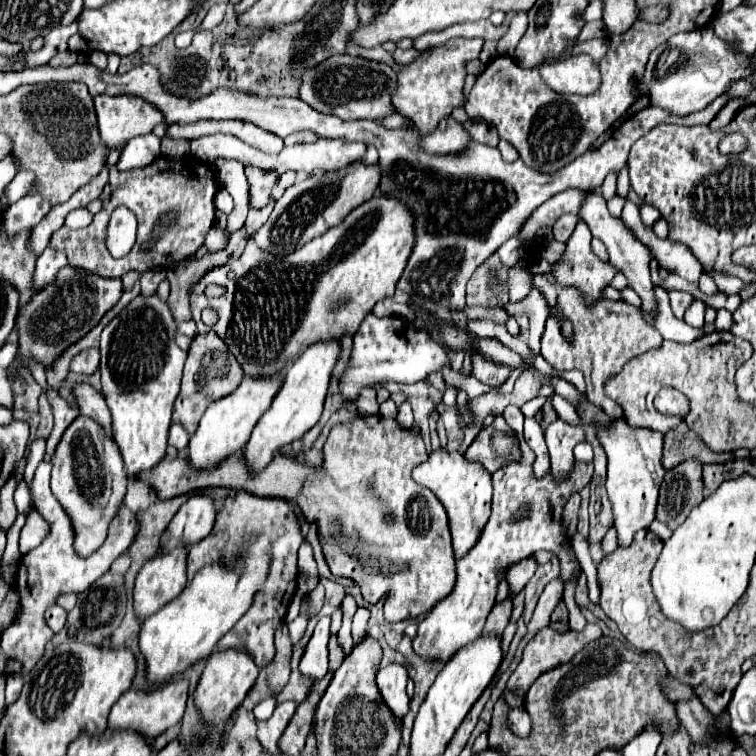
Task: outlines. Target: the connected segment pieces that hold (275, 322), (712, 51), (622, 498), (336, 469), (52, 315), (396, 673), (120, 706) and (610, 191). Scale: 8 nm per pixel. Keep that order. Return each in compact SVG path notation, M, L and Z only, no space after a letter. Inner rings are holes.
M375 194L369 202L357 206L341 226L289 256L267 254L249 240L237 260L211 268L193 284L189 304L191 310L213 308L217 312L219 320L209 330L225 340L243 374L251 378L275 376L307 346L355 334L375 302L393 296L411 254L411 242L407 206ZM209 286L221 286L223 292L209 296Z
M699 28L691 32L679 32L663 42L663 46L657 46L649 56L643 82L647 86L651 106L663 108L675 116L685 116L703 110L711 100L721 96L733 80L747 78L751 70L751 56L733 54L731 48L719 40L711 28Z
M623 416L613 418L609 426L593 424L597 438L607 454L607 496L613 504L615 528L619 544L627 546L637 530L649 528L655 518L659 484L665 476L663 466L663 434L643 426L631 426Z
M375 414L375 416L359 416L359 418L351 420L351 422L343 422L343 424L333 426L324 444L323 454L323 468L321 468L321 470L313 470L313 468L309 468L309 466L299 464L299 462L293 460L293 458L287 458L287 456L283 456L283 454L275 454L275 458L271 460L271 464L269 464L263 472L259 472L257 476L251 476L251 474L247 472L247 468L245 468L241 456L231 458L231 462L223 462L223 466L219 466L219 470L211 470L211 474L191 474L191 470L187 470L187 466L183 466L183 460L179 460L179 458L175 458L175 460L173 460L173 458L165 458L159 466L155 466L155 470L149 470L149 474L139 474L139 478L145 480L145 482L149 482L149 484L157 490L157 496L163 498L163 500L175 498L175 496L179 496L179 494L189 494L189 492L193 492L193 490L215 488L215 486L219 486L219 488L235 488L235 490L243 488L243 490L247 490L247 492L251 492L251 494L257 494L257 496L279 496L279 498L295 500L295 502L301 506L301 512L303 512L303 516L305 516L309 522L313 522L313 520L319 522L319 538L321 538L323 554L325 554L327 564L329 564L329 568L331 568L331 572L333 572L335 576L347 576L347 578L351 578L353 582L357 582L357 584L361 586L361 574L385 574L385 578L379 578L379 580L375 580L375 582L381 584L379 588L381 588L383 596L387 598L383 604L383 613L387 622L397 623L401 622L401 620L405 620L405 618L417 618L417 616L421 616L421 614L427 614L437 602L441 602L447 594L451 594L451 590L453 590L453 586L455 586L455 580L457 580L457 574L455 574L455 554L453 554L453 546L451 546L449 518L447 518L447 514L445 514L445 508L443 508L443 504L435 498L433 492L429 492L427 488L419 486L419 484L411 478L411 470L413 470L419 462L425 462L425 460L429 458L429 454L425 452L425 444L423 444L421 434L413 434L411 430L399 426L393 418L383 418L383 416L379 416L379 414Z
M65 266L53 284L45 286L27 304L23 304L23 318L17 318L19 330L19 352L17 360L25 364L29 356L35 356L43 366L53 364L53 360L81 336L85 336L101 316L113 308L121 298L123 286L119 278L101 278L97 274L87 274L77 268Z
M389 664L377 674L377 682L383 694L383 700L399 718L403 718L409 710L409 696L405 692L407 686L407 668L403 664Z
M173 680L167 682L167 686L161 686L159 690L153 690L149 694L127 690L109 712L109 730L131 730L145 736L147 740L157 738L167 728L181 722L187 702L187 688L189 688L187 680Z
M609 172L609 174L607 174L607 178L605 178L605 182L601 184L603 198L605 198L605 200L609 200L609 198L615 194L615 190L617 190L617 176L615 176L615 172Z

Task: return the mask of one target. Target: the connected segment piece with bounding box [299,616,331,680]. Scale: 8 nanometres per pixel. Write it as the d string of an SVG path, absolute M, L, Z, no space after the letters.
M323 616L317 626L315 626L315 632L305 648L305 654L301 658L301 664L299 664L299 670L303 674L307 674L311 680L319 680L327 674L327 642L329 642L329 624L331 624L331 618L329 616Z

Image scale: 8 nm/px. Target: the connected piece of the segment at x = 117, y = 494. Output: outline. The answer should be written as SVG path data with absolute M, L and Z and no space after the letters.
M79 414L61 436L51 462L51 490L61 502L63 510L71 514L75 552L81 558L87 558L105 542L109 524L117 516L127 492L127 474L123 470L119 448L99 422Z

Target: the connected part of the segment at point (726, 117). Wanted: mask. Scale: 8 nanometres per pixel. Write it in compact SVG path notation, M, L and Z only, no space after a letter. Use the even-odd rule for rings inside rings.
M731 100L729 104L725 104L721 108L721 112L715 116L715 120L709 122L709 130L723 130L733 120L737 110L741 110L743 106L745 106L745 102L741 102L741 100Z

